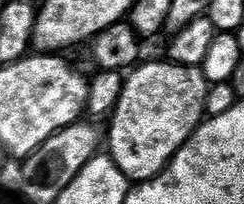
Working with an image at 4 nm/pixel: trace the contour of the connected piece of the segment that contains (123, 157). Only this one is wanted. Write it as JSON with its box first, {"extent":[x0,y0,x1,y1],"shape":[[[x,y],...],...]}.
{"extent":[108,62,211,184],"shape":[[[142,62],[124,76],[117,108],[108,120],[110,121],[108,154],[134,184],[147,183],[161,174],[177,154],[177,150],[189,142],[190,137],[201,126],[207,115],[205,102],[211,85],[205,80],[205,72],[200,67],[184,67],[182,63],[164,62],[145,64]]]}

